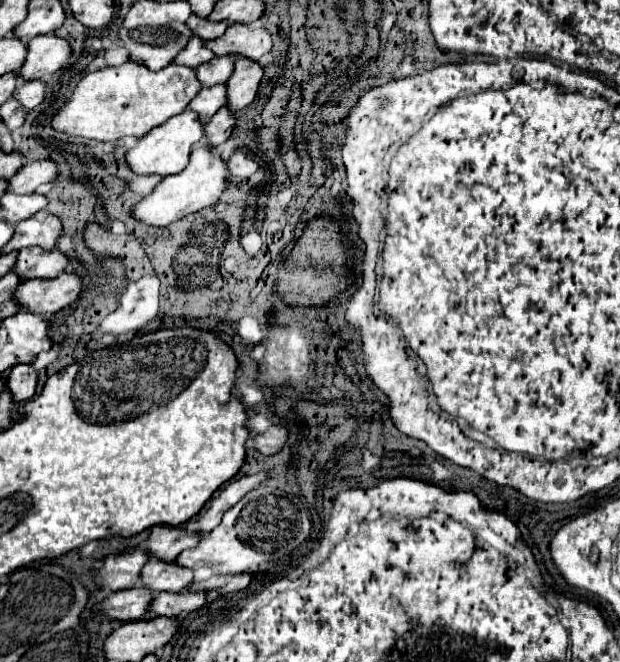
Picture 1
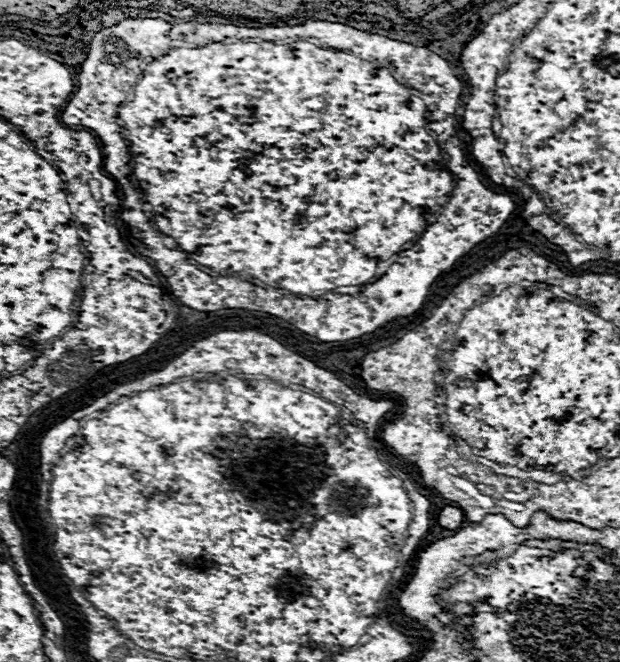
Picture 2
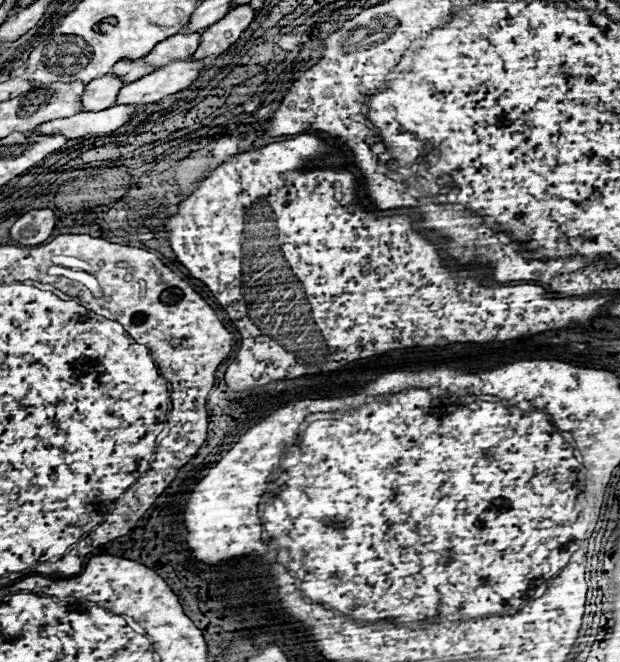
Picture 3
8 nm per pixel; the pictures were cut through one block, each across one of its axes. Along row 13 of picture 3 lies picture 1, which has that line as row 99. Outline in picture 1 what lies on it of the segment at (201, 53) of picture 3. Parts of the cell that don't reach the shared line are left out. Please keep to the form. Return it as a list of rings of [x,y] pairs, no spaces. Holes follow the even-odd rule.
[[[238,58],[234,66],[234,74],[228,80],[230,110],[238,112],[240,108],[248,106],[254,100],[262,78],[264,78],[264,66],[260,66],[250,58]]]

